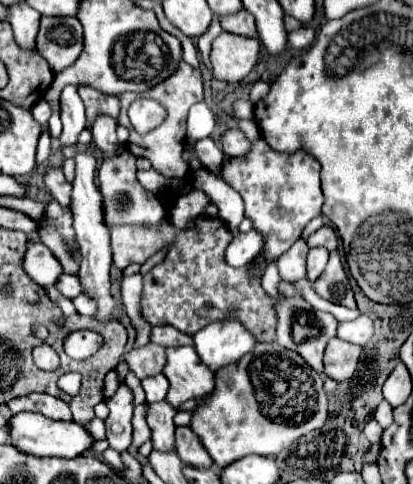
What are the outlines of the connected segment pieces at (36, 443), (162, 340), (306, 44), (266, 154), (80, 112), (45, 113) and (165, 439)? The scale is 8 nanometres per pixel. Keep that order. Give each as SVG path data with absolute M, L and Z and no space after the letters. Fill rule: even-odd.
M20 412L8 418L8 432L10 442L16 446L16 450L24 450L24 454L36 454L36 456L60 456L60 458L74 458L82 452L90 450L94 438L86 432L84 426L76 422L58 422L50 420L36 412Z
M154 326L150 330L150 342L158 346L184 346L184 344L194 344L188 334L182 334L174 326Z
M304 26L304 28L300 28L300 30L288 34L288 42L290 42L290 46L296 48L298 52L308 50L308 48L312 46L314 40L316 40L316 34L314 34L314 28L310 28L310 26Z
M266 142L252 144L252 150L244 158L226 158L222 178L230 184L244 200L244 214L252 220L252 228L264 234L264 250L252 262L250 274L262 276L268 262L284 254L302 234L304 226L320 216L322 190L320 190L320 164L306 152L280 154L274 152ZM264 258L264 264L258 262Z
M66 86L60 94L60 114L64 130L60 134L62 146L72 146L78 142L78 134L84 130L84 104L76 92L76 86Z
M42 98L40 102L36 102L36 104L32 106L30 112L32 112L34 120L40 124L40 128L46 130L46 128L48 128L48 118L50 118L50 106L48 106L48 102Z
M166 400L156 404L146 402L146 422L152 430L152 442L156 450L174 450L174 418L176 410Z

